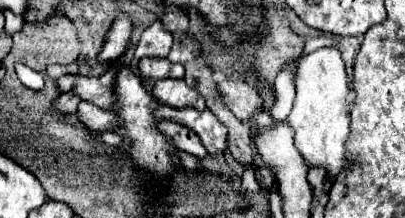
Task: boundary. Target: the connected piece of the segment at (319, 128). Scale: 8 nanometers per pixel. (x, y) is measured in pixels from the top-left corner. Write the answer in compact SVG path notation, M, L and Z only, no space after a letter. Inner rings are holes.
M320 48L298 62L296 100L286 122L294 128L298 152L312 166L324 168L332 178L346 168L344 144L350 134L350 114L346 112L350 92L352 90L348 88L348 76L338 48Z

